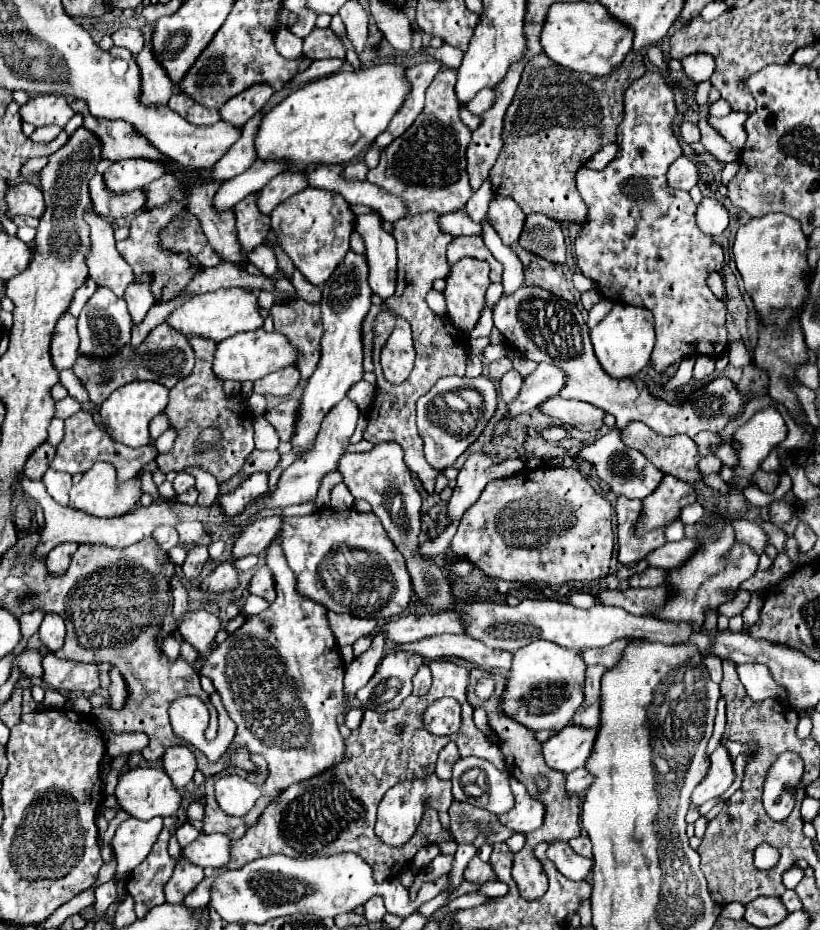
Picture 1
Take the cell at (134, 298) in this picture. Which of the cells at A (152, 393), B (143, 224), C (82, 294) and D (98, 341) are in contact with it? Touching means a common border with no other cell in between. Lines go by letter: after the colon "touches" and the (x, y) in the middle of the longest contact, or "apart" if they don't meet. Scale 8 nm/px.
A: apart
B: touches (149, 287)
C: apart
D: touches (128, 310)

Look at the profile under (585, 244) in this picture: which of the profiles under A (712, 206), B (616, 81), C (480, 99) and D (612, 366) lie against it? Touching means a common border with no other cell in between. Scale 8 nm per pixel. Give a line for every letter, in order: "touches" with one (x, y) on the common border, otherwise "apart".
A: touches (698, 226)
B: touches (581, 197)
C: apart
D: touches (653, 322)

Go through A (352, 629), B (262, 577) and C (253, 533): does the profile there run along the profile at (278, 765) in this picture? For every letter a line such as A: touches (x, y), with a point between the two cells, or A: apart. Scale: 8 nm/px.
A: touches (331, 630)
B: touches (274, 581)
C: touches (271, 543)

